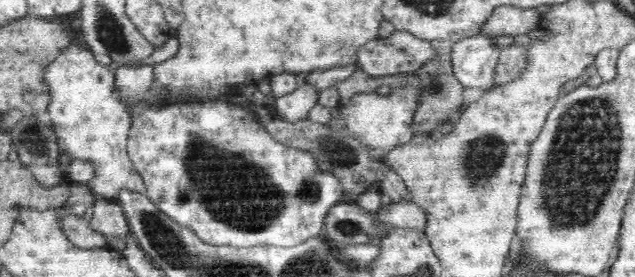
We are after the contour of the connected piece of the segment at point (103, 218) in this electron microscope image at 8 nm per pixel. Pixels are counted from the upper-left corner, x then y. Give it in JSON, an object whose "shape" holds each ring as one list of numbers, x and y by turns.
{"shape":[[95,197,93,216,89,225,93,230,106,237,106,244,109,244,112,239,124,239,126,241,127,236,131,234,123,208,117,201,107,198]]}

